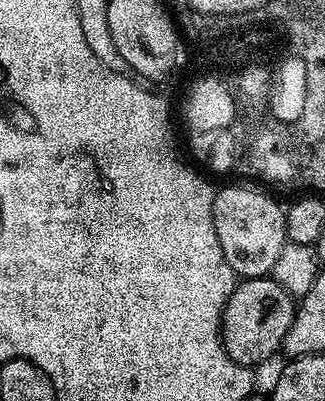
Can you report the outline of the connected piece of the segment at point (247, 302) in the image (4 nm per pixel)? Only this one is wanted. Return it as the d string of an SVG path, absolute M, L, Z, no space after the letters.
M272 276L246 277L235 288L221 320L221 342L235 363L258 367L282 352L287 331L297 313L295 298Z

